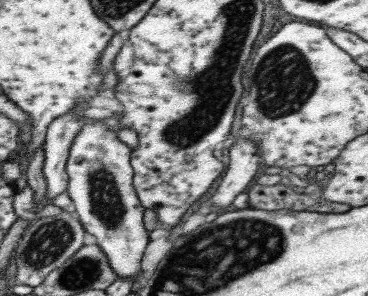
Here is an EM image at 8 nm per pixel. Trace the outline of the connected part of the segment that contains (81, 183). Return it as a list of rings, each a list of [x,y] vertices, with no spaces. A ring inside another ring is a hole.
[[[86,118],[69,145],[64,169],[68,177],[66,191],[81,227],[95,238],[95,245],[106,256],[116,277],[125,279],[139,272],[140,260],[149,241],[142,220],[145,208],[133,191],[130,148],[117,139],[116,127],[96,121]]]

